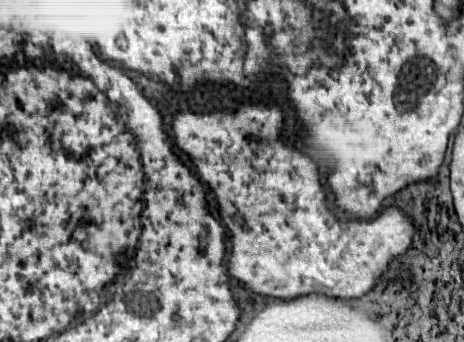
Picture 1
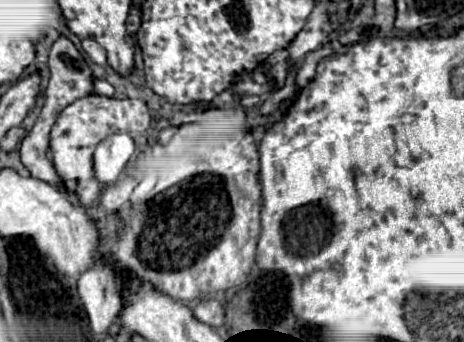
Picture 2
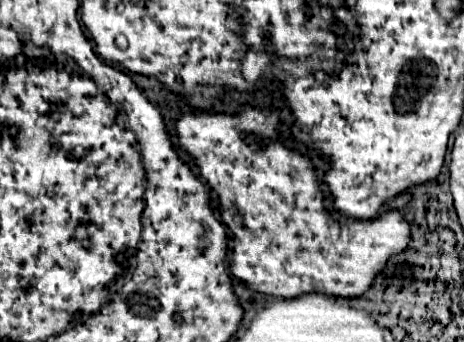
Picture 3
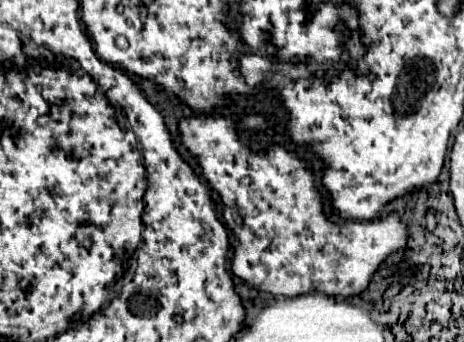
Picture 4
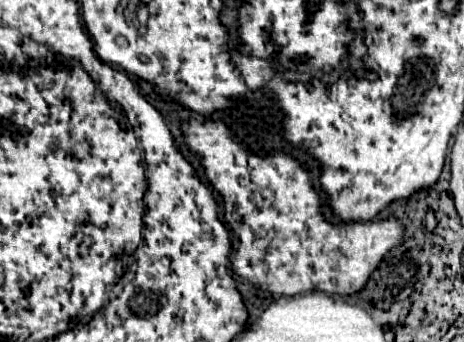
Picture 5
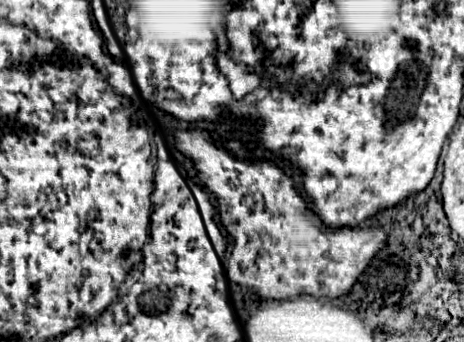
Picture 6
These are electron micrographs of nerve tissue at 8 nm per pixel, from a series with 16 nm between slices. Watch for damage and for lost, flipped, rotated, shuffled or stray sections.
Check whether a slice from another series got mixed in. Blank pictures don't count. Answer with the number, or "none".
2

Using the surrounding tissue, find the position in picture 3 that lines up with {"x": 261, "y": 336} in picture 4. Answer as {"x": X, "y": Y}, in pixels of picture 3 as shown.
{"x": 261, "y": 336}

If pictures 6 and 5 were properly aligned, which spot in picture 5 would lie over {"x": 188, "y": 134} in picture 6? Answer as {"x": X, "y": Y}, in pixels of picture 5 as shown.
{"x": 203, "y": 128}

